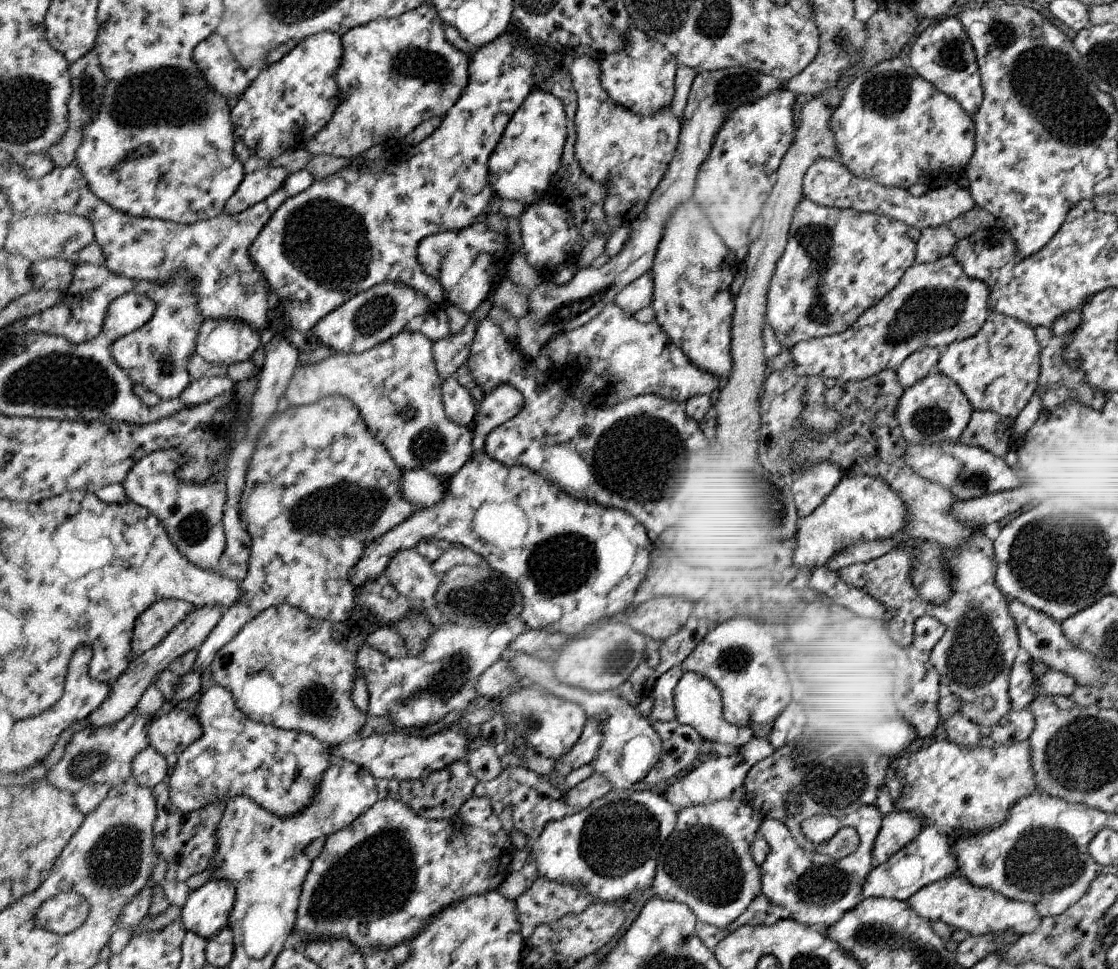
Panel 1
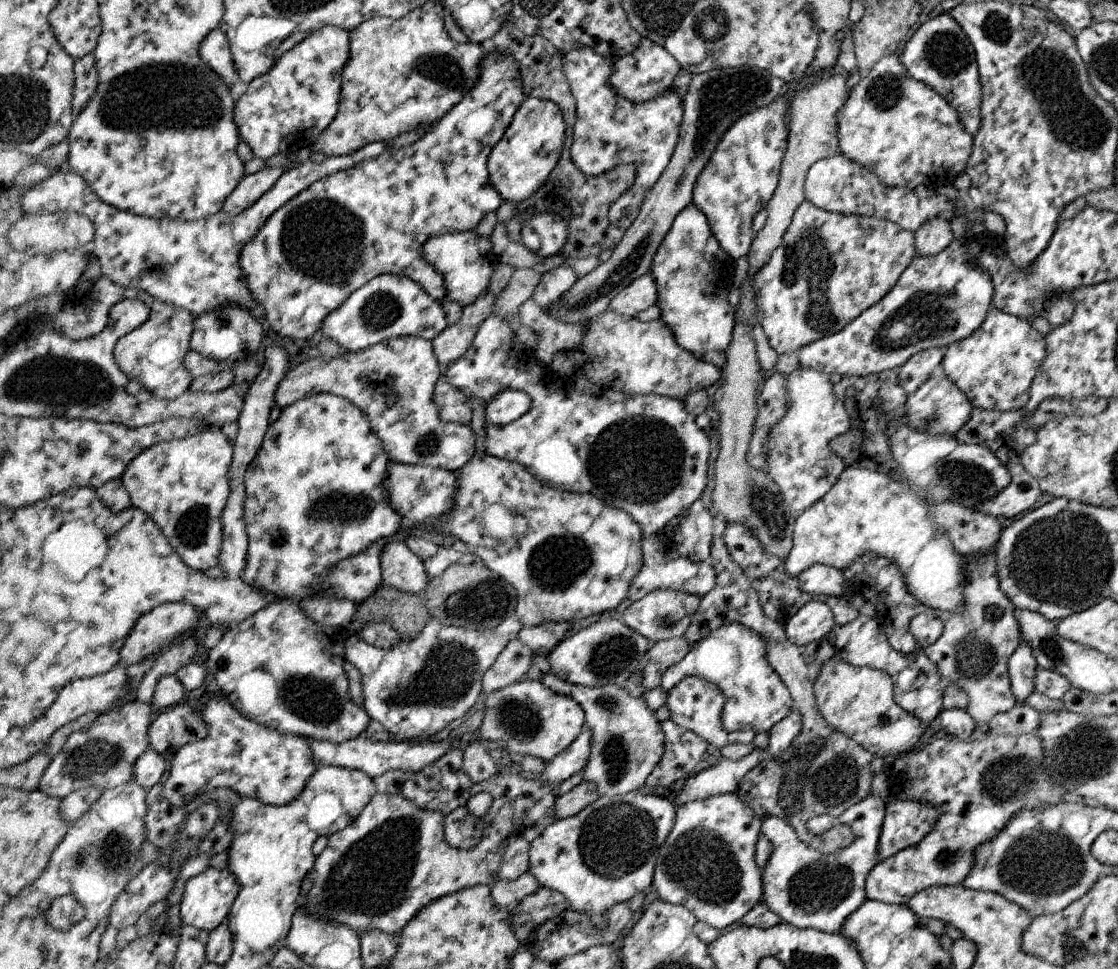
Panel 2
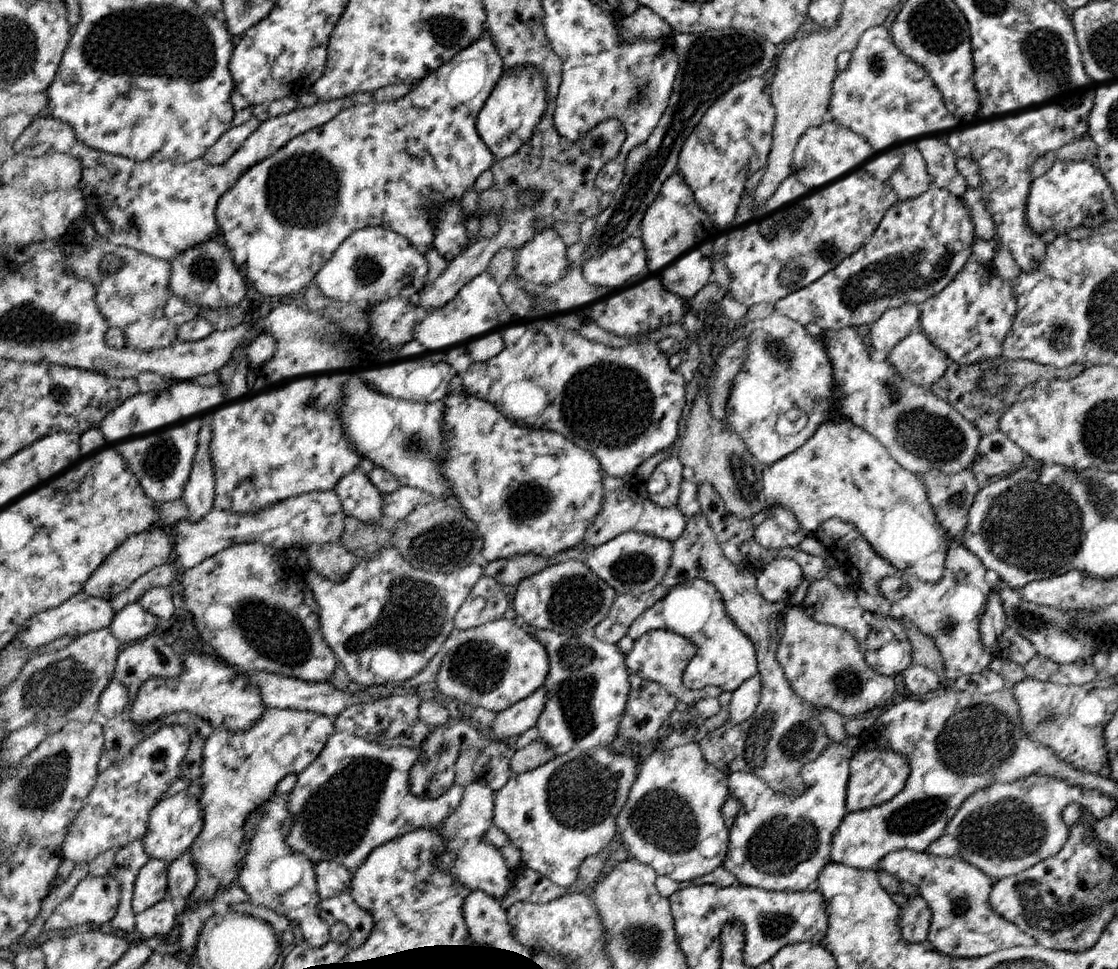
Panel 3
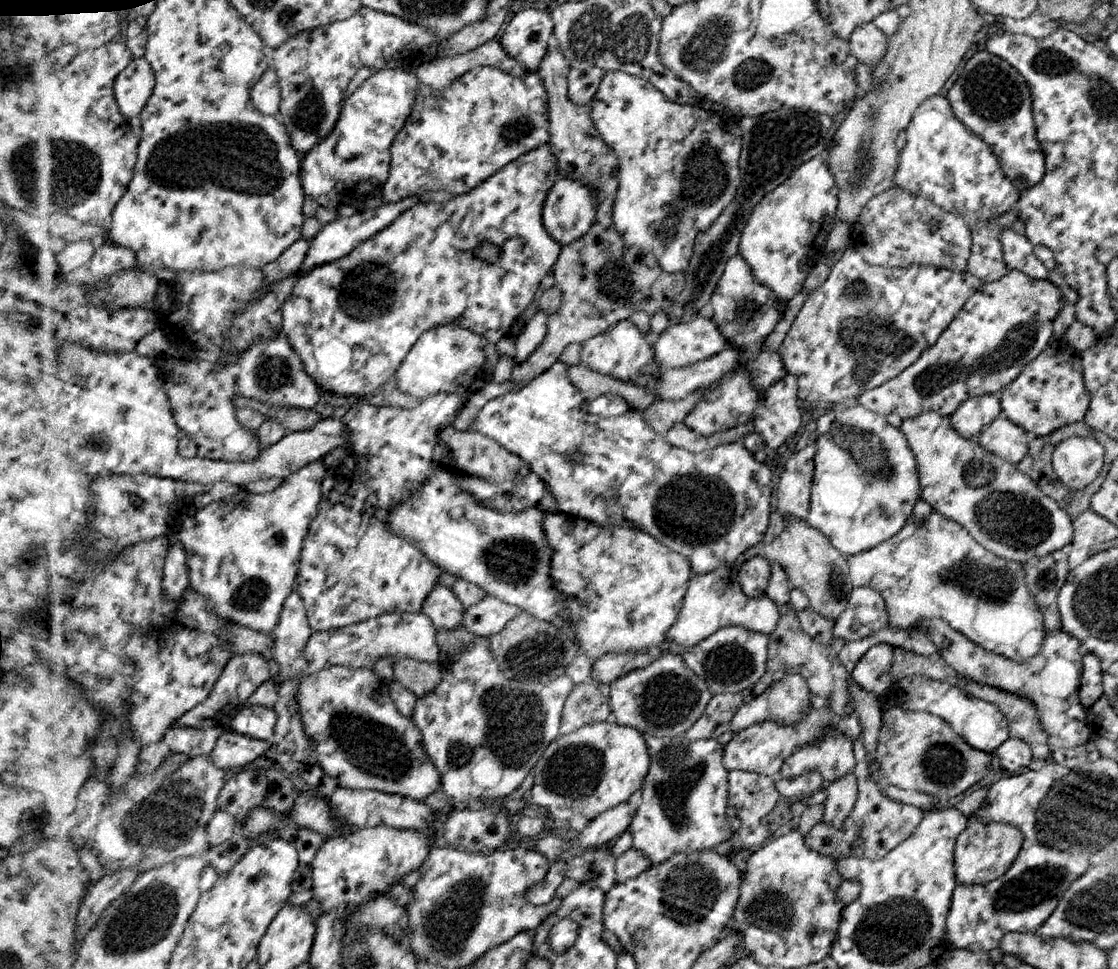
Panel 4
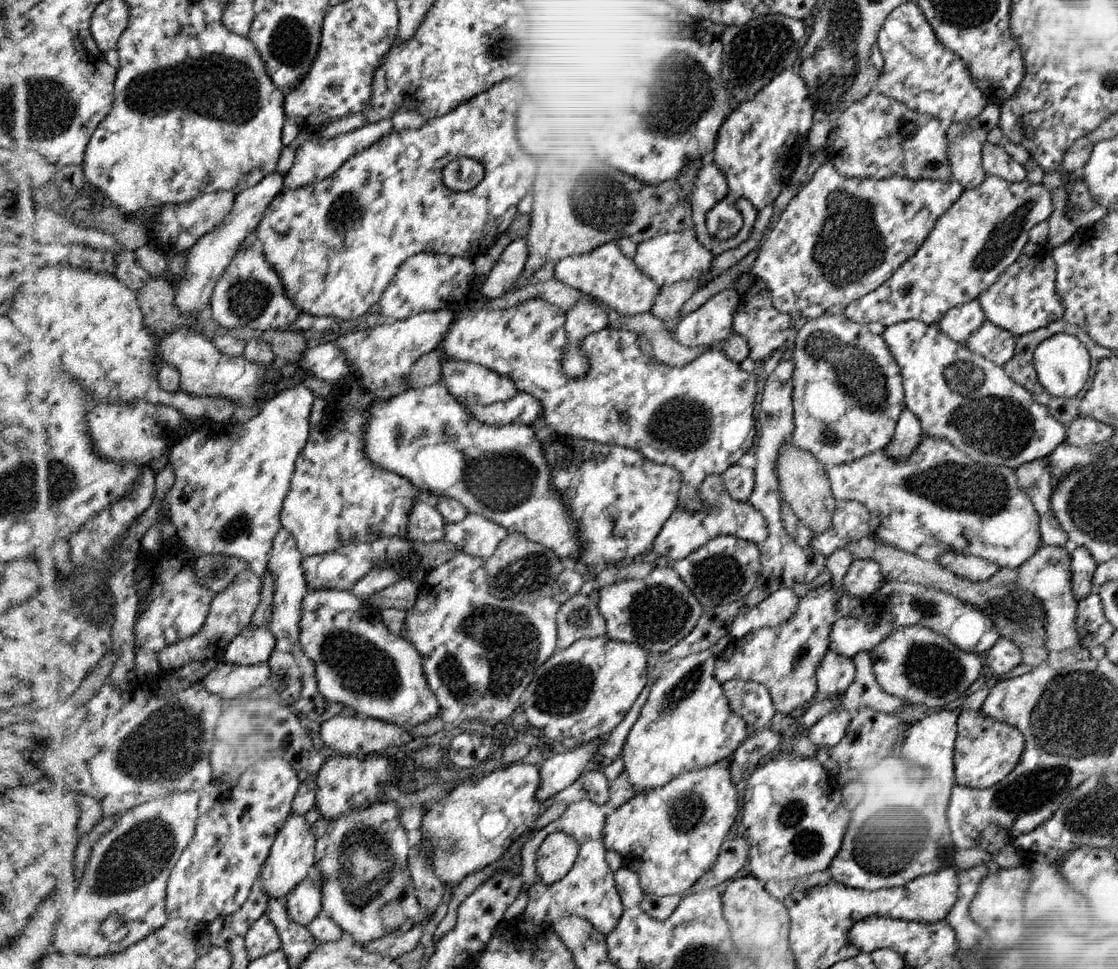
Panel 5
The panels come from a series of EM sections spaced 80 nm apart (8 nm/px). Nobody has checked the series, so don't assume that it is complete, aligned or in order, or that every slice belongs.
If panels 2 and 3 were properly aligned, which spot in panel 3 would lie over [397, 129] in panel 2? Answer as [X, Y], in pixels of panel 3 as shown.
[385, 83]

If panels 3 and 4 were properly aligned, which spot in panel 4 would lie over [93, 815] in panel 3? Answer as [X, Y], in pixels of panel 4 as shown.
[205, 944]

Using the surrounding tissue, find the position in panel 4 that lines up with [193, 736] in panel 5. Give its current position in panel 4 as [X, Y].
[197, 806]

